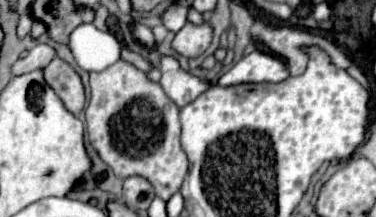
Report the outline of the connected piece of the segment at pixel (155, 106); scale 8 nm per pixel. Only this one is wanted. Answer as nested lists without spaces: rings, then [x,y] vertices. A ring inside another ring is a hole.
[[[122,60],[102,72],[92,72],[90,90],[92,98],[86,108],[86,130],[92,148],[118,178],[124,180],[132,174],[148,178],[156,194],[168,200],[180,190],[188,172],[188,160],[180,146],[178,106],[164,94],[160,84],[150,82],[142,70]]]

